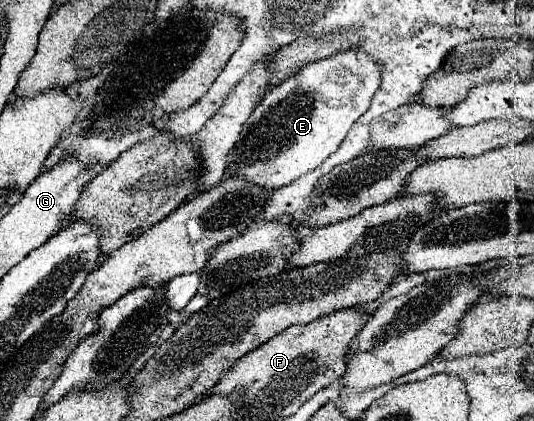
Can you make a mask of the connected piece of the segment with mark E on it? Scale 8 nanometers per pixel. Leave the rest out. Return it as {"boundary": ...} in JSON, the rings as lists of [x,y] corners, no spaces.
{"boundary":[[[349,48],[307,64],[295,76],[267,90],[259,106],[253,110],[253,116],[249,116],[249,120],[245,122],[245,128],[233,152],[229,152],[229,168],[225,176],[249,176],[249,180],[265,184],[265,188],[273,190],[287,186],[299,176],[321,166],[345,140],[355,120],[367,112],[373,94],[381,86],[383,68],[385,66],[381,62],[373,62],[373,58],[365,50]]]}

